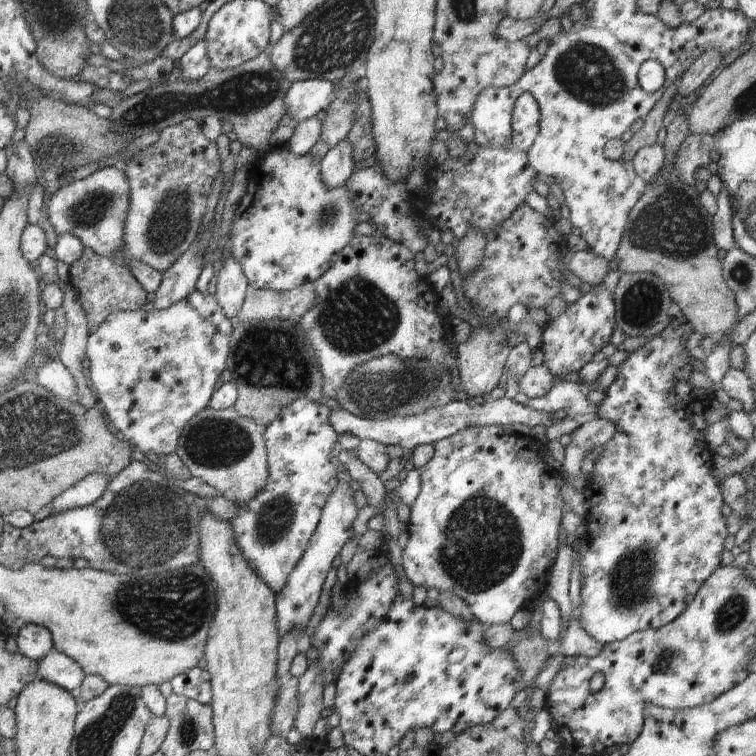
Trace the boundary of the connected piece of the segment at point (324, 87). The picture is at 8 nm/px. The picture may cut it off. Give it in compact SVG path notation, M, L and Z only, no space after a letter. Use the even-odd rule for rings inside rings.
M326 79L293 82L286 93L284 108L294 118L293 124L314 115L322 115L332 101L335 86L335 83Z

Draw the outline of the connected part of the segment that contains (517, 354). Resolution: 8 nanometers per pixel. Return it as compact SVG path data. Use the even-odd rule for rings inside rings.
M525 341L512 348L507 358L504 374L506 374L505 396L513 399L519 390L519 382L523 374L532 366L532 354L534 350Z

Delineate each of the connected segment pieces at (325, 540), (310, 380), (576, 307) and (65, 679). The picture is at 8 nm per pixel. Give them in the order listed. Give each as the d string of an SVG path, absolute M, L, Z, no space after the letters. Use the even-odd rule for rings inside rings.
M342 476L329 494L322 507L318 526L309 540L303 557L287 576L286 586L275 595L279 638L289 630L306 628L314 607L318 604L321 588L331 568L332 560L340 554L342 546L353 537L352 522L357 516L358 508L353 499L354 490L349 484L349 478Z
M234 317L231 345L226 359L226 368L232 372L232 380L237 386L237 399L234 410L241 416L252 418L256 424L267 427L279 417L282 407L299 398L309 398L312 402L326 405L330 410L342 409L336 398L323 393L323 376L319 373L319 362L310 341L303 336L303 330L292 319L272 319L254 321L251 326L244 326L238 317Z
M603 285L592 287L591 292L581 296L576 303L567 305L566 311L549 319L543 327L542 343L539 348L544 353L543 365L553 376L566 377L571 372L579 372L591 362L596 352L610 342L615 326L615 302Z
M52 648L40 660L37 676L38 679L47 680L71 691L81 687L86 674L75 660Z

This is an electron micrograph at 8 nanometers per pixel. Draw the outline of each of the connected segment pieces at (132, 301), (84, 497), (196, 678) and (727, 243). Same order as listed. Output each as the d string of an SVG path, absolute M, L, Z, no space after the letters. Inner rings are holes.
M85 247L80 260L69 269L68 282L77 291L79 305L86 313L90 334L98 330L109 314L140 310L151 299L140 281L132 274L124 251L116 257L101 257Z
M91 474L84 480L77 482L73 487L66 489L62 494L51 500L50 515L57 515L67 510L88 506L98 500L110 478L103 474Z
M194 667L174 678L171 678L172 690L177 695L197 700L203 705L210 705L212 702L211 678L206 669Z
M722 188L717 197L717 211L713 216L713 239L719 249L727 252L737 246L733 235L732 215L731 196Z

